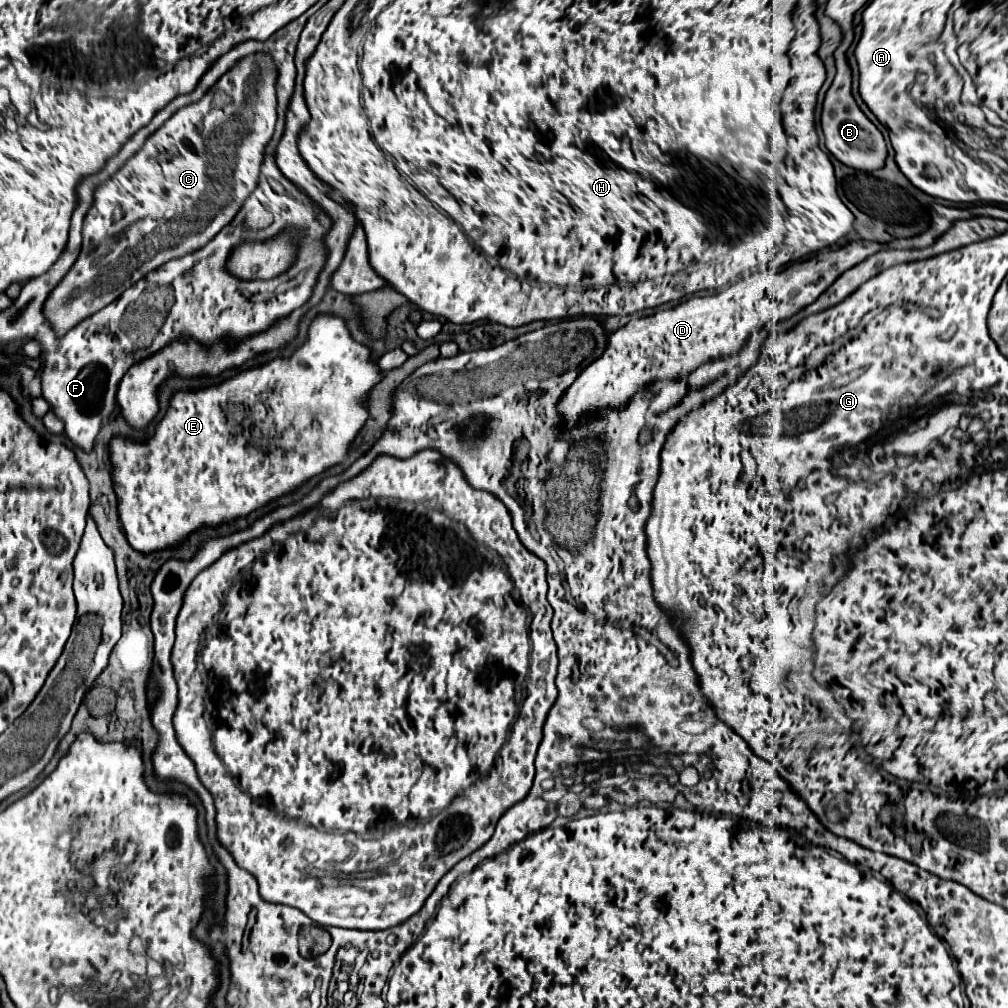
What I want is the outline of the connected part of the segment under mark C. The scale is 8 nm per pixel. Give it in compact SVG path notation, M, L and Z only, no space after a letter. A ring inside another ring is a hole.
M252 55L252 59L244 59L244 63L240 63L240 67L232 67L218 83L216 87L212 87L212 91L208 91L208 95L204 95L204 99L200 99L200 103L192 103L192 107L182 107L180 111L176 111L176 115L172 115L172 119L168 119L156 133L152 133L152 139L148 139L148 143L144 143L144 147L104 185L100 185L94 193L94 205L88 211L86 219L84 219L84 245L80 251L78 261L74 263L74 267L70 269L70 273L60 281L60 285L52 291L52 295L46 301L44 313L50 319L50 323L54 323L54 329L58 335L64 335L68 329L72 329L78 321L90 317L92 313L100 311L102 307L106 307L108 303L112 303L114 299L118 299L132 283L136 283L138 279L146 277L150 271L158 269L160 265L164 265L166 261L192 253L196 249L200 249L204 243L208 243L208 239L212 239L222 227L226 227L236 213L240 211L242 203L248 199L248 195L256 189L258 183L258 175L260 175L260 165L264 159L264 147L268 145L272 133L274 133L274 125L276 125L276 69L272 67L272 59L268 55Z

